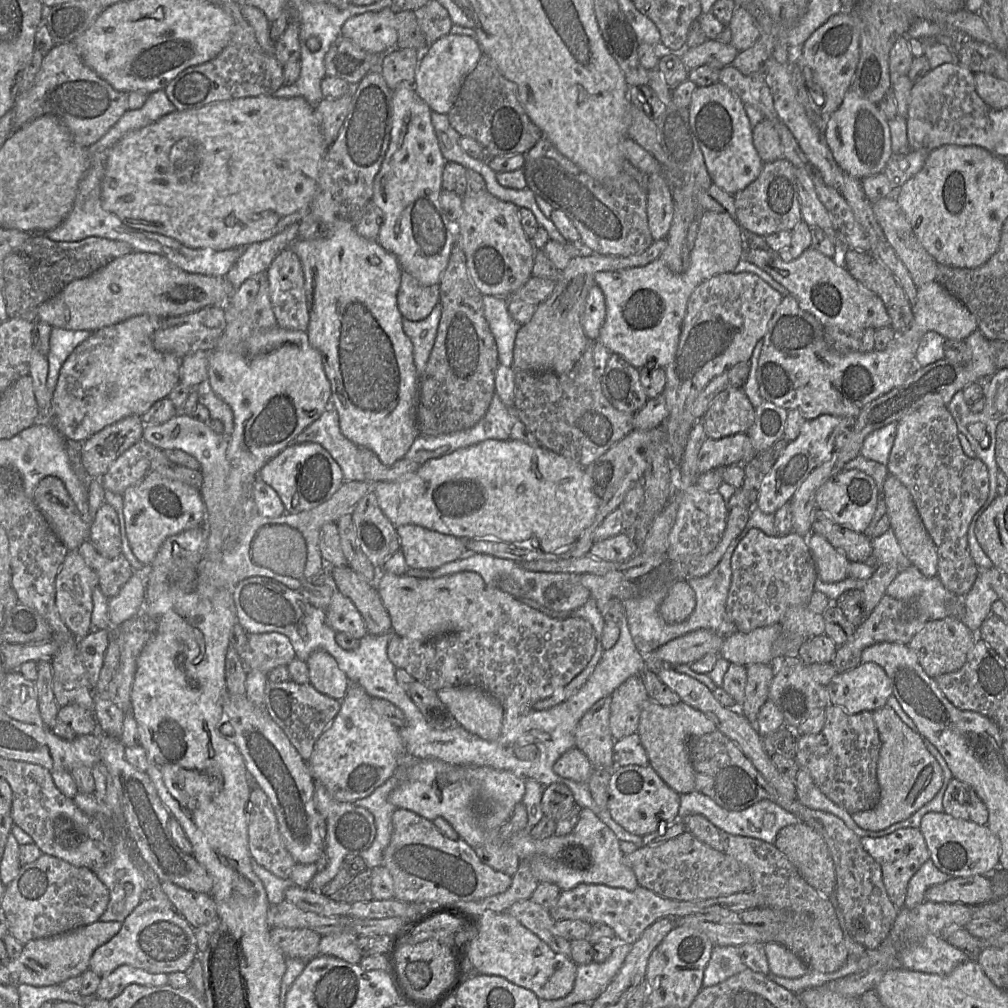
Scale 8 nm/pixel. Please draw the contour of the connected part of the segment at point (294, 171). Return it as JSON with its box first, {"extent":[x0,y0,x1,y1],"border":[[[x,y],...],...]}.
{"extent":[101,95,329,248],"border":[[[260,95],[222,100],[197,109],[176,110],[156,122],[128,133],[112,147],[106,158],[101,184],[102,206],[131,228],[171,237],[190,248],[246,248],[255,242],[275,236],[291,224],[300,222],[310,213],[318,187],[320,165],[329,146],[323,136],[316,107],[303,97],[278,98],[274,95]]]}

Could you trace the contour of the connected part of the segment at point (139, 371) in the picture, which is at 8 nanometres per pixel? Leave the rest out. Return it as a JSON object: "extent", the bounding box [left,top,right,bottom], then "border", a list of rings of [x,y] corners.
{"extent":[51,314,181,442],"border":[[[143,314],[117,324],[101,328],[79,344],[61,367],[52,397],[51,425],[66,439],[83,442],[105,427],[128,416],[140,416],[158,400],[169,395],[180,382],[181,359],[170,353],[156,350],[152,335],[160,317]]]}

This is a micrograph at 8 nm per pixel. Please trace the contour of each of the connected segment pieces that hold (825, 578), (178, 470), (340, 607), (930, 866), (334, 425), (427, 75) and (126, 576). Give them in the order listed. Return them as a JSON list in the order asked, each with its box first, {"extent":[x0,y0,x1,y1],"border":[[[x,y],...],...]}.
[{"extent":[807,533,850,583],"border":[[[811,533],[807,545],[815,565],[818,579],[825,583],[840,582],[848,577],[850,561],[824,537]]]},{"extent":[100,439,203,495],"border":[[[144,439],[139,440],[121,454],[110,466],[108,471],[100,478],[101,484],[105,490],[123,495],[126,489],[138,484],[152,474],[158,474],[165,478],[185,483],[198,490],[201,489],[203,483],[203,476],[199,469],[191,469],[172,462],[166,456],[164,450],[154,446]]]},{"extent":[325,588,367,640],"border":[[[337,588],[325,610],[327,625],[336,633],[346,633],[361,640],[367,633],[364,620],[354,603]]]},{"extent":[904,858,951,908],"border":[[[929,858],[909,880],[904,907],[913,908],[921,904],[925,901],[924,893],[928,888],[951,878],[948,874],[941,872]]]},{"extent":[290,404,368,481],"border":[[[331,404],[290,444],[313,442],[325,448],[340,466],[344,481],[368,481],[359,447],[340,430],[339,416]]]},{"extent":[414,33,482,115],"border":[[[449,33],[440,38],[421,54],[414,81],[416,93],[432,111],[447,115],[464,79],[473,71],[482,54],[477,39],[470,36]]]},{"extent":[77,540,133,599],"border":[[[90,540],[85,541],[77,551],[84,558],[86,564],[98,575],[98,587],[108,599],[116,596],[133,575],[132,566],[123,554],[113,559],[105,558],[97,552]]]}]

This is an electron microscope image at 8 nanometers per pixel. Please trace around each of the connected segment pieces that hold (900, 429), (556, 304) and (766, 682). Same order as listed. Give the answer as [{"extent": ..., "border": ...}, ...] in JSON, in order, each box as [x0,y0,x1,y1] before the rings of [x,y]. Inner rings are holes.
[{"extent":[886,407,989,597],"border":[[[923,407],[907,416],[902,418],[897,423],[897,433],[893,447],[891,449],[888,462],[886,464],[888,473],[895,476],[910,492],[923,525],[931,537],[938,556],[937,562],[937,577],[939,578],[942,585],[952,594],[954,597],[964,597],[972,588],[973,584],[978,578],[978,566],[974,562],[970,555],[968,547],[968,530],[974,515],[986,502],[989,493],[989,475],[986,465],[978,458],[967,457],[961,448],[960,441],[958,439],[957,425],[948,412],[946,407]]]},{"extent":[512,239,667,372],"border":[[[666,239],[654,241],[644,252],[631,256],[610,256],[601,254],[580,254],[574,256],[568,266],[559,274],[551,295],[537,305],[532,318],[517,332],[512,368],[534,372],[569,372],[581,358],[589,345],[582,327],[582,315],[586,298],[595,285],[594,276],[601,271],[616,271],[626,268],[643,267],[658,259],[667,246]]]},{"extent":[738,663,775,724],"border":[[[755,663],[747,666],[745,697],[742,704],[738,705],[738,710],[754,724],[760,708],[768,700],[768,690],[775,670],[773,664]]]}]

